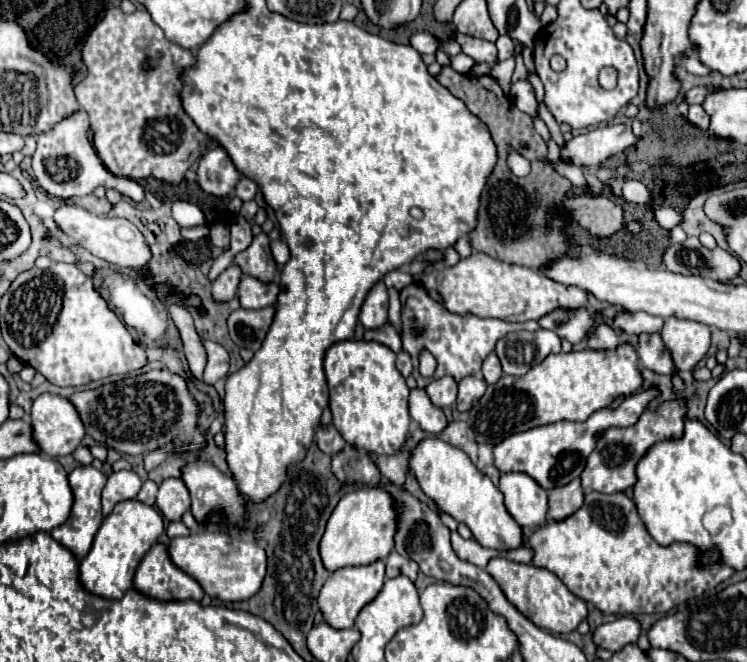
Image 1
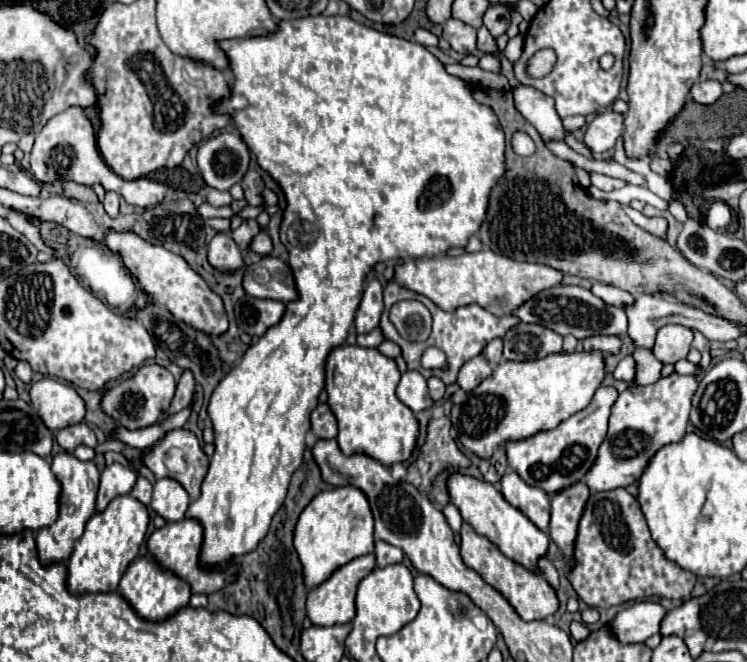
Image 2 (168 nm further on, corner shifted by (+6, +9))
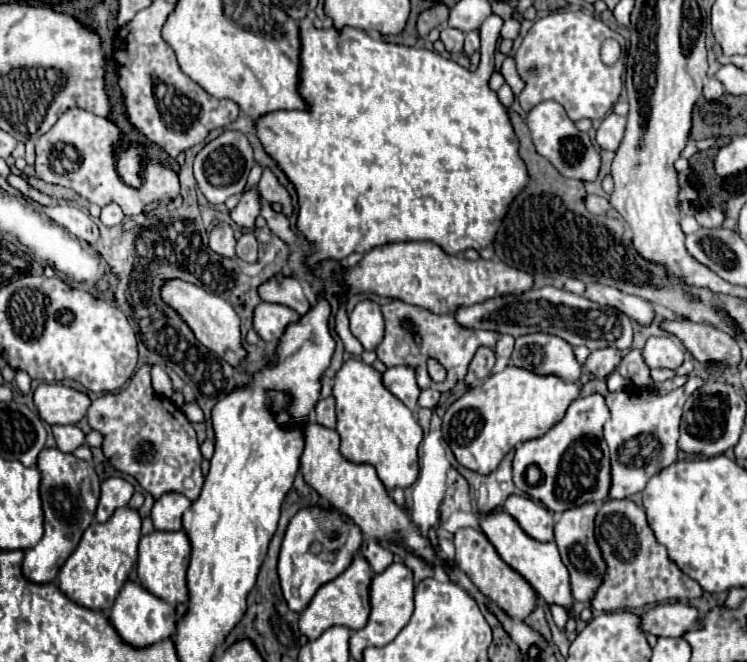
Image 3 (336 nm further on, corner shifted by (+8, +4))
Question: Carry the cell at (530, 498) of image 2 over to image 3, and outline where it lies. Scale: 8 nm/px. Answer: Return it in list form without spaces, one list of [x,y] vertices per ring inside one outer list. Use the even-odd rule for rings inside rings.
[[[510,496],[504,504],[504,510],[520,524],[520,528],[538,542],[554,540],[554,518],[550,512],[524,496]]]

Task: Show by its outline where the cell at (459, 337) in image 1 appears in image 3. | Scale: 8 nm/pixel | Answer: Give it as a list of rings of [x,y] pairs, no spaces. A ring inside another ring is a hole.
[[[392,300],[382,306],[382,314],[386,320],[386,336],[376,348],[378,360],[384,362],[384,366],[412,366],[416,370],[416,382],[420,388],[434,388],[438,392],[448,392],[456,386],[456,382],[464,380],[468,364],[476,350],[480,346],[494,346],[496,344],[496,332],[468,332],[468,328],[460,328],[456,320],[452,320],[450,314],[438,316],[434,312],[428,312],[426,308],[406,304],[402,300]],[[414,336],[420,336],[420,344],[414,342]],[[404,344],[410,348],[410,352],[404,352]],[[434,358],[446,368],[446,380],[444,382],[434,382],[428,376],[426,362]]]

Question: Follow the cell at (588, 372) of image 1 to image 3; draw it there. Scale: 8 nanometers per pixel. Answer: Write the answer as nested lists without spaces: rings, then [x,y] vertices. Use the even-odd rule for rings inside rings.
[[[506,366],[476,390],[468,390],[446,410],[442,434],[462,466],[486,476],[498,468],[502,458],[518,442],[542,436],[552,428],[552,424],[564,416],[568,404],[578,398],[578,392],[578,382],[568,384],[556,376],[536,376],[524,368]]]

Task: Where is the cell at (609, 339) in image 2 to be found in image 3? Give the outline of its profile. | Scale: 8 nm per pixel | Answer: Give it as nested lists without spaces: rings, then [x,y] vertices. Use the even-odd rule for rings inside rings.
[[[600,348],[600,350],[594,350],[594,352],[588,356],[586,368],[588,368],[590,374],[594,374],[596,378],[606,378],[606,376],[610,376],[612,372],[616,372],[620,360],[622,360],[620,350],[616,350],[616,348]]]

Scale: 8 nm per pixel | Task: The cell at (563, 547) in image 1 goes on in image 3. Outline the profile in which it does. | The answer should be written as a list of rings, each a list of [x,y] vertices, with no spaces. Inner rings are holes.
[[[608,500],[600,506],[596,516],[596,540],[608,564],[604,582],[592,600],[592,606],[602,612],[632,610],[656,602],[674,602],[680,598],[700,598],[702,586],[688,578],[670,558],[662,544],[656,542],[648,526],[644,508],[630,500]]]

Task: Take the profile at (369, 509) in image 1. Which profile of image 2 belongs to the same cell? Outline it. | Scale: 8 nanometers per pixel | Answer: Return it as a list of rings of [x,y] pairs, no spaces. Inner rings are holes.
[[[352,485],[318,493],[298,519],[294,531],[294,547],[306,571],[306,587],[318,587],[334,567],[342,567],[350,559],[374,551],[374,519],[368,497]]]

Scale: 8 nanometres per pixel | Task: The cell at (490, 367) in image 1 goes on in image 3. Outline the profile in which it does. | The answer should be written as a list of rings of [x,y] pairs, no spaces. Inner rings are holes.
[[[500,336],[498,342],[496,342],[496,346],[494,346],[496,356],[506,356],[506,358],[510,358],[512,350],[514,350],[514,338],[512,338],[512,336]]]

